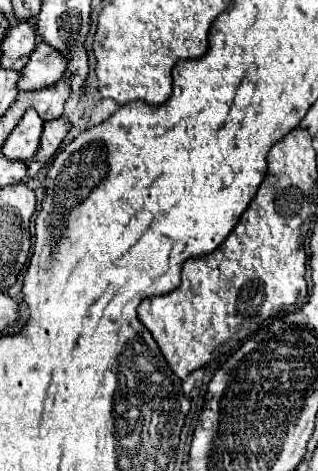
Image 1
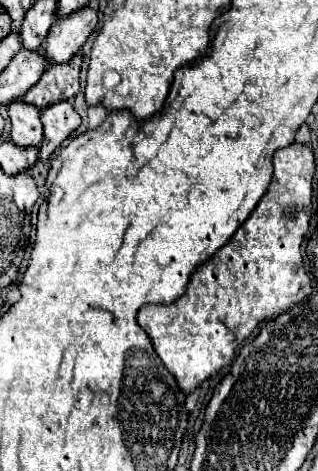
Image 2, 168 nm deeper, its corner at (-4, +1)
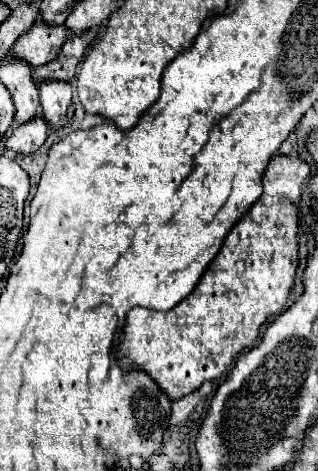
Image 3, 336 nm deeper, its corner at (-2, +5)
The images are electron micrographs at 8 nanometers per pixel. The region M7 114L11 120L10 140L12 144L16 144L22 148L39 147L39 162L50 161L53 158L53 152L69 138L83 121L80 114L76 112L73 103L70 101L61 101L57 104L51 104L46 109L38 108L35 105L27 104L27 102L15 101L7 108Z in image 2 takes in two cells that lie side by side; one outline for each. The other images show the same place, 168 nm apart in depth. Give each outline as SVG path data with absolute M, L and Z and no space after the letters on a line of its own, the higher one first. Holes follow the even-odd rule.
M21 100L10 104L7 112L12 130L9 142L22 148L36 148L42 145L41 108Z
M61 101L41 109L40 120L43 124L43 140L39 146L39 162L50 161L53 152L69 138L83 121L73 103Z

